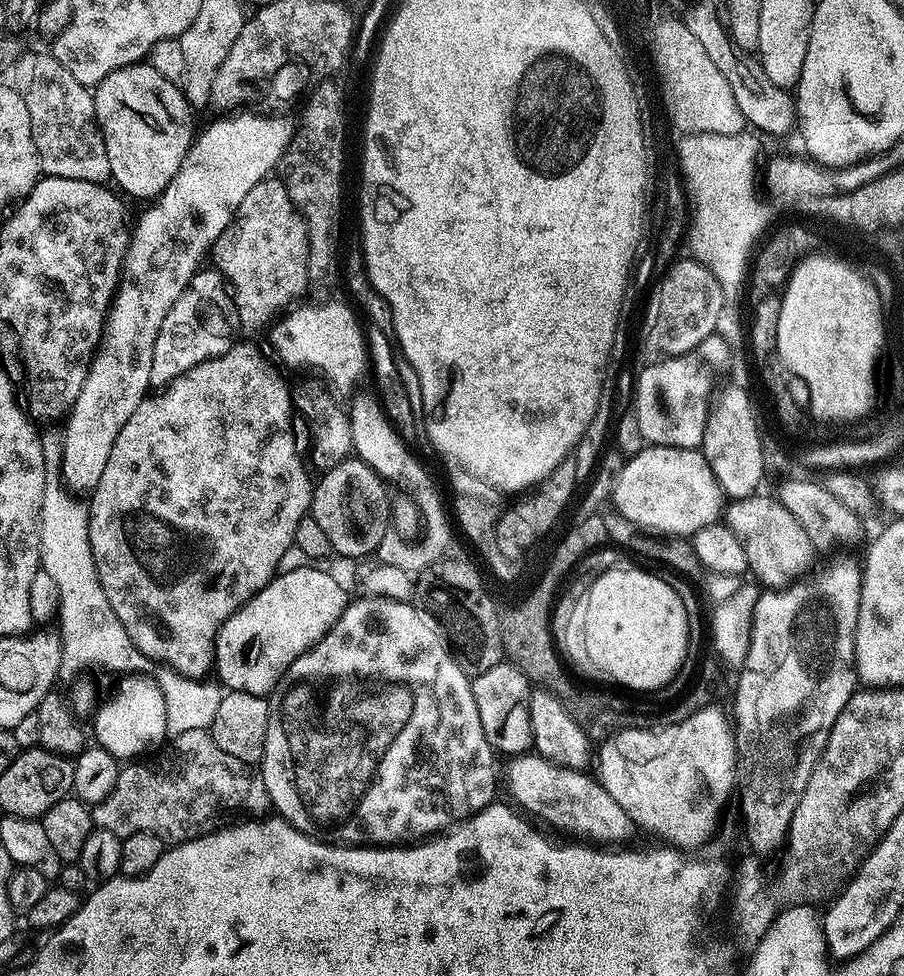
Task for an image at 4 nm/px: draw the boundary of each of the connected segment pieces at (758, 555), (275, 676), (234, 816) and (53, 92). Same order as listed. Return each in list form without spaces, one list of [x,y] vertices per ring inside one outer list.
[[[757,494],[732,500],[723,509],[722,520],[743,539],[748,572],[756,575],[755,579],[765,589],[784,588],[807,573],[813,565],[814,549],[810,538],[806,538],[806,530],[798,526],[798,518],[794,518],[794,514],[790,514],[775,495]]]
[[[320,566],[308,567],[312,568],[292,568],[289,572],[281,571],[273,576],[261,592],[224,620],[224,624],[216,632],[214,672],[215,675],[220,675],[219,683],[225,689],[267,697],[290,662],[294,662],[294,658],[320,641],[328,628],[344,613],[344,607],[350,603],[350,596],[344,593],[343,586],[330,573],[323,572]]]
[[[209,729],[186,730],[186,734],[178,734],[171,743],[173,752],[166,753],[160,764],[128,762],[121,767],[114,790],[110,790],[110,794],[106,794],[102,802],[91,805],[92,823],[95,827],[110,830],[110,834],[121,838],[149,832],[162,838],[165,845],[171,846],[215,832],[222,822],[236,822],[249,814],[260,818],[269,811],[270,801],[263,775],[253,765],[238,762],[238,758],[220,749]]]
[[[27,51],[15,65],[14,73],[14,87],[26,102],[26,110],[30,110],[30,126],[43,175],[104,184],[112,171],[104,135],[96,120],[93,93],[47,51]]]

